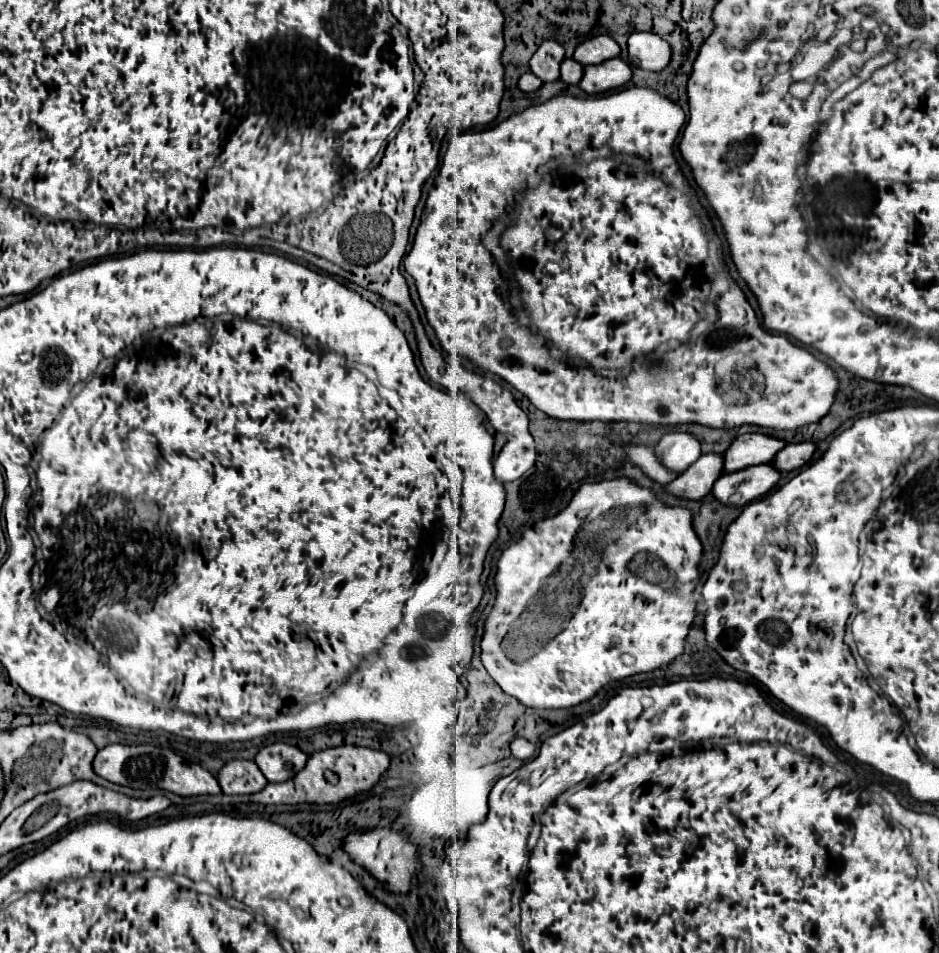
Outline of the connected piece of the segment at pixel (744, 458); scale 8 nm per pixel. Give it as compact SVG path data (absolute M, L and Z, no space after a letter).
M740 434L730 444L730 448L722 452L724 474L732 474L748 466L768 464L782 446L784 446L782 440L764 434Z

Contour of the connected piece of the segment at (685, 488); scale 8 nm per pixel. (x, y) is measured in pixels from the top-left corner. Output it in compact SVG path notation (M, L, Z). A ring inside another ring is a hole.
M704 454L688 470L684 470L670 484L666 484L664 490L676 498L700 500L712 490L712 484L720 476L722 476L720 454Z

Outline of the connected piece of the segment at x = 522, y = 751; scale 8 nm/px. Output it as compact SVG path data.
M516 738L516 740L510 744L510 748L512 748L512 756L514 756L514 758L528 760L528 758L534 756L534 744L528 742L528 740L524 740L524 738Z

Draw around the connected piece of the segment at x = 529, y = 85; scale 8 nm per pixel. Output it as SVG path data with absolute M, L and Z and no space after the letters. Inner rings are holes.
M532 72L522 74L520 80L518 80L518 88L520 88L522 92L536 92L540 86L542 86L540 78L536 78Z

